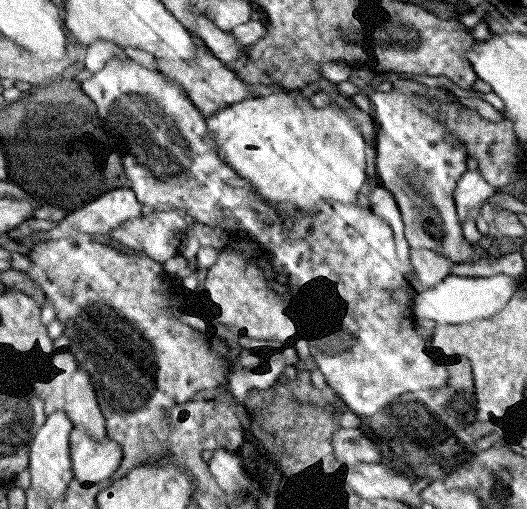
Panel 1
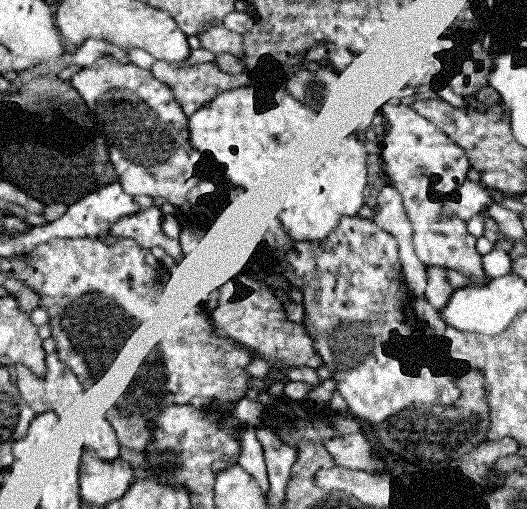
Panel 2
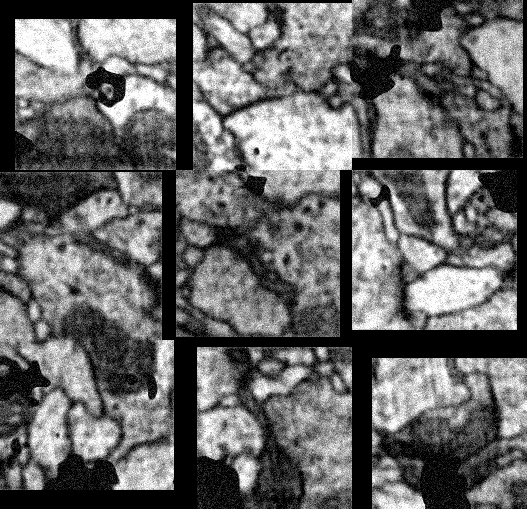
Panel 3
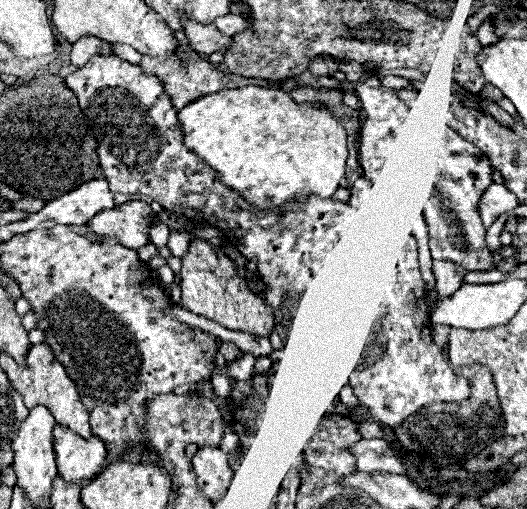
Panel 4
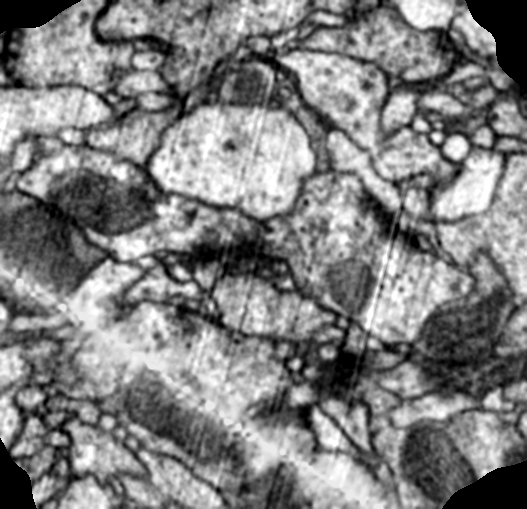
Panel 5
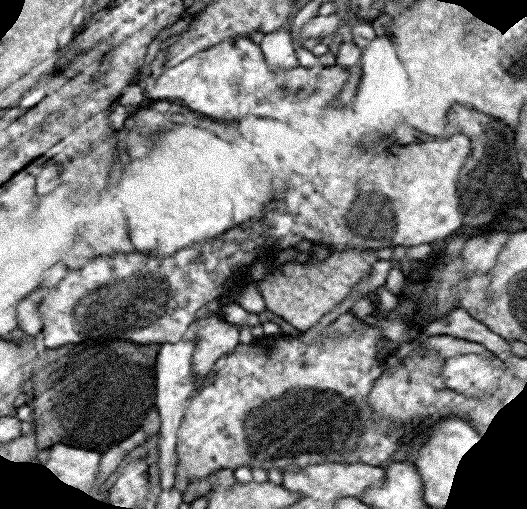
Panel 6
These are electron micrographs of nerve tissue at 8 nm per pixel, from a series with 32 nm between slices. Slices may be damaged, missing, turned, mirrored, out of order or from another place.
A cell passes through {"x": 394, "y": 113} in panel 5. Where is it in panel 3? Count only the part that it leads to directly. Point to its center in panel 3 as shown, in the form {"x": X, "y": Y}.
{"x": 464, "y": 179}

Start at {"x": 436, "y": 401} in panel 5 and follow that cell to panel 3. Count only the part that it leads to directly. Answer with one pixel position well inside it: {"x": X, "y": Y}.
{"x": 395, "y": 499}

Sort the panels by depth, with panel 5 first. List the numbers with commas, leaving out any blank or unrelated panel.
5, 2, 6, 4, 1, 3

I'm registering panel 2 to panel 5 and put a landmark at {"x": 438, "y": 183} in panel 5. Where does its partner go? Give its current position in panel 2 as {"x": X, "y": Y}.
{"x": 464, "y": 288}

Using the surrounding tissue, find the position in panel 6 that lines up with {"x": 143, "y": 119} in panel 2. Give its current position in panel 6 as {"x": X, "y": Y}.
{"x": 117, "y": 295}

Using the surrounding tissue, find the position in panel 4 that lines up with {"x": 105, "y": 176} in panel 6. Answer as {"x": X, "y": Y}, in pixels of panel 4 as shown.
{"x": 259, "y": 75}

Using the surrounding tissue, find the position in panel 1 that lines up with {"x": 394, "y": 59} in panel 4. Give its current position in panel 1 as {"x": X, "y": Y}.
{"x": 403, "y": 63}

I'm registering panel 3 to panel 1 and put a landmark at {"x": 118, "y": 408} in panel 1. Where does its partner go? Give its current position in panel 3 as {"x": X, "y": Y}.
{"x": 116, "y": 389}

